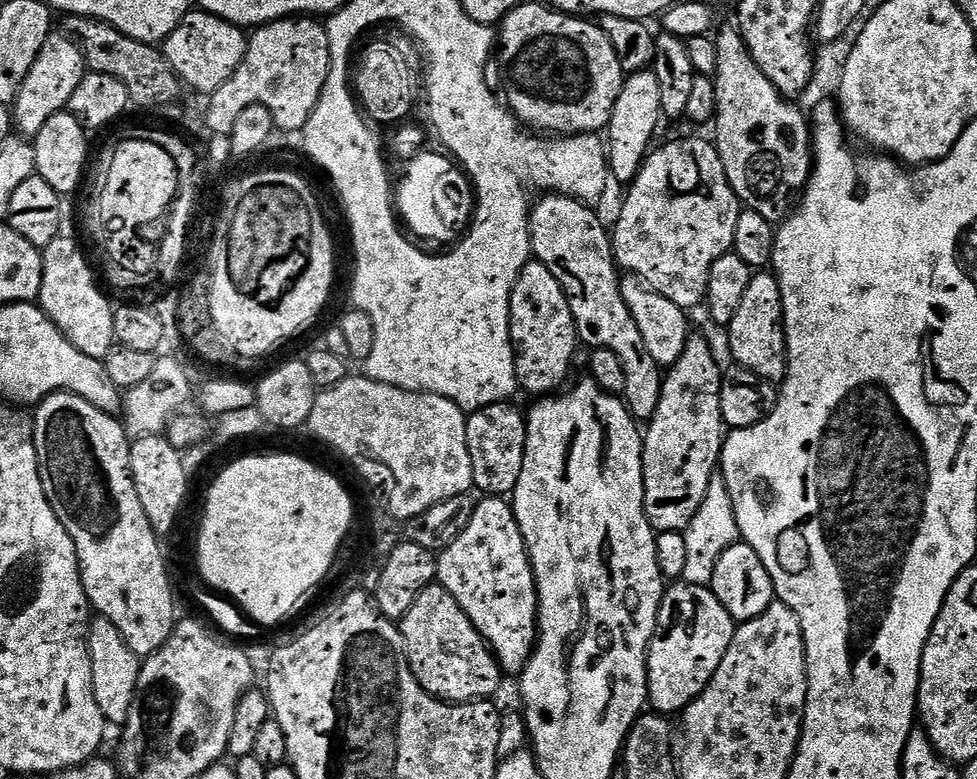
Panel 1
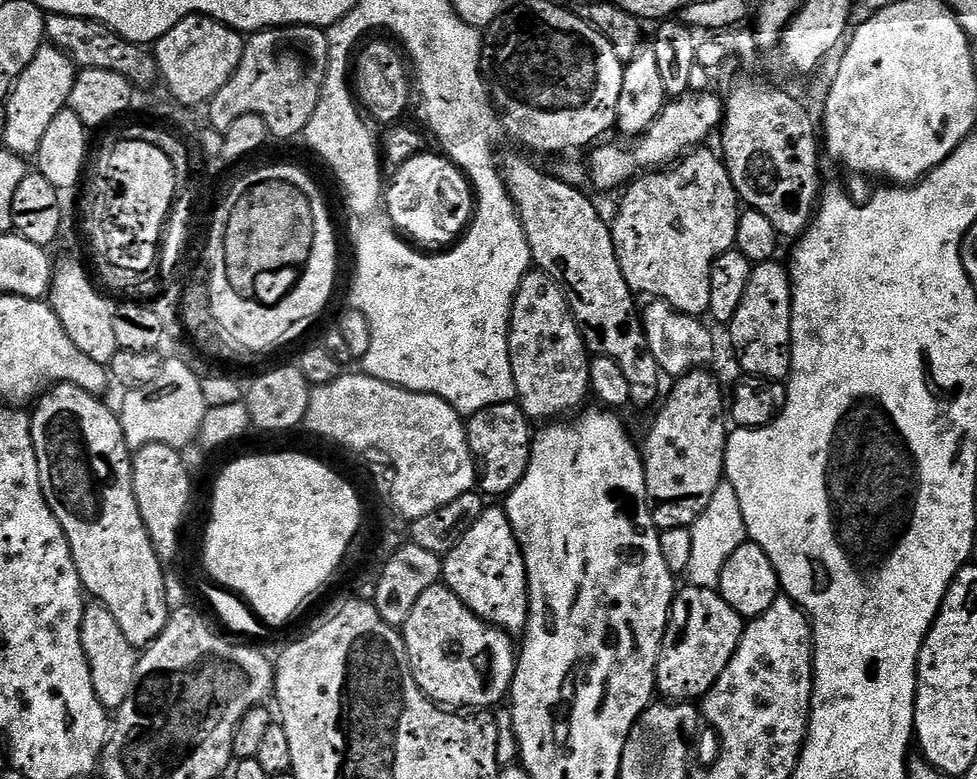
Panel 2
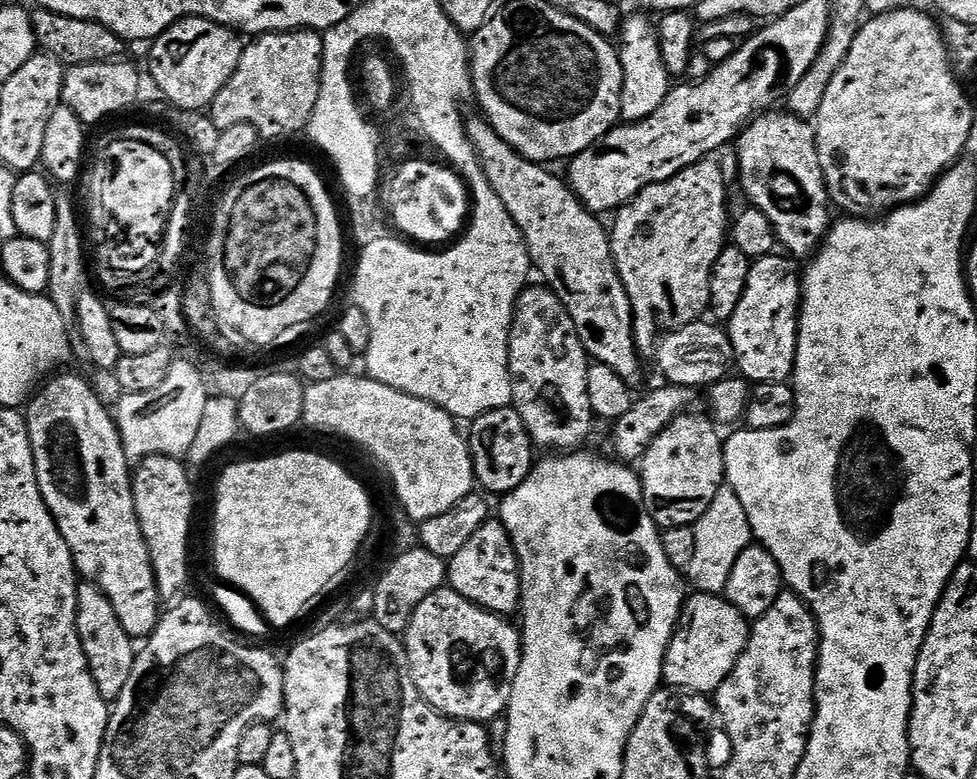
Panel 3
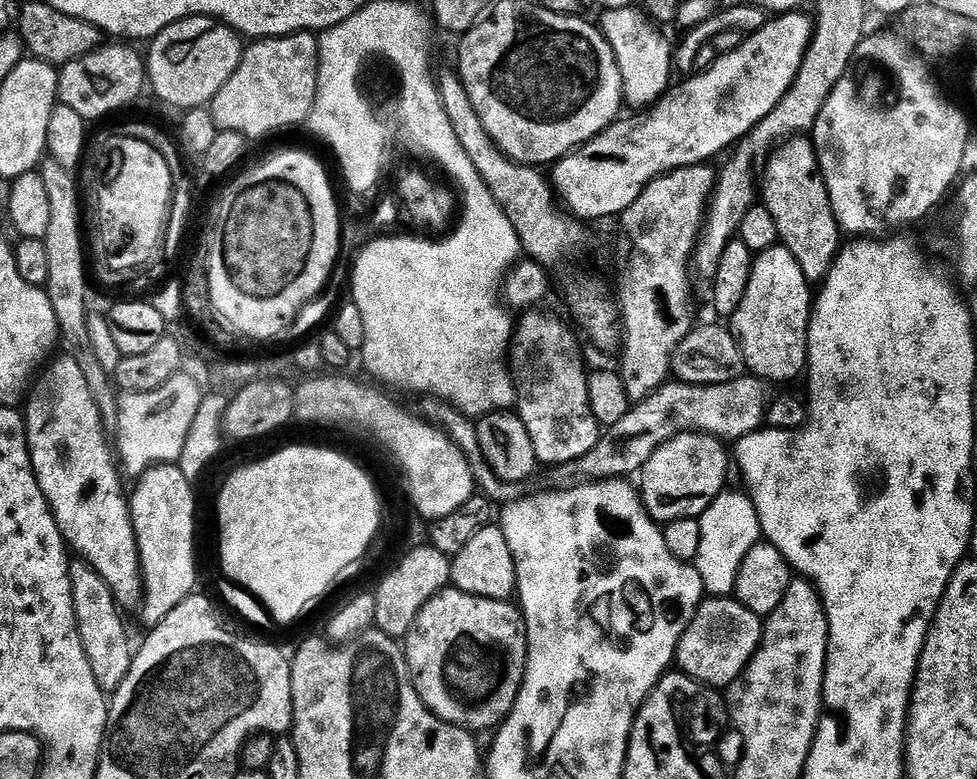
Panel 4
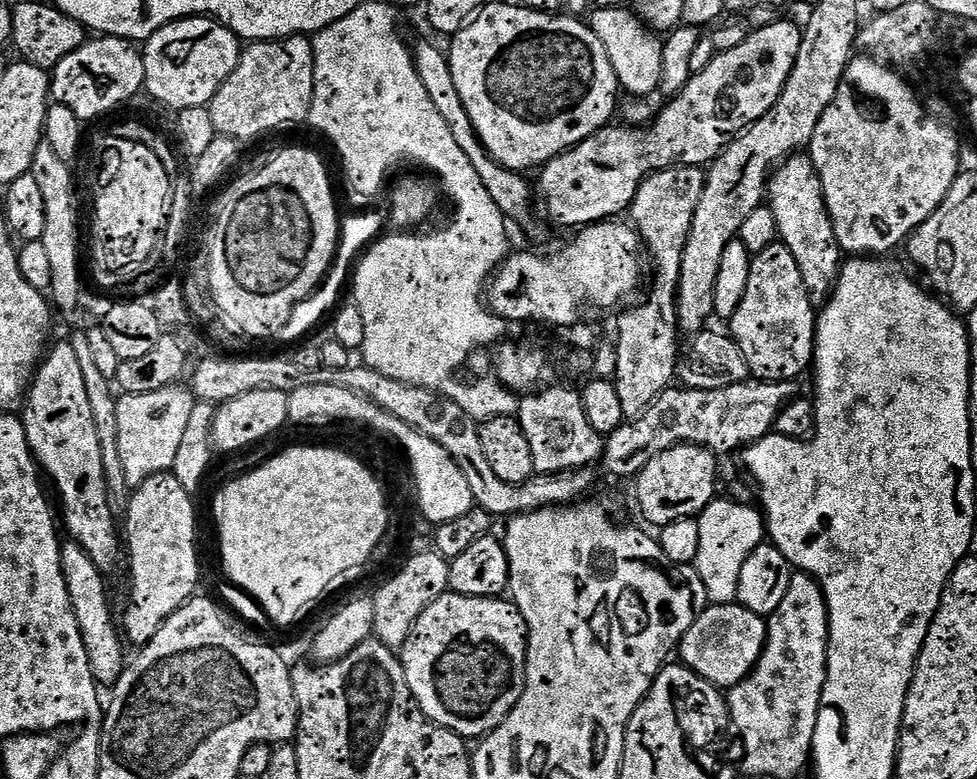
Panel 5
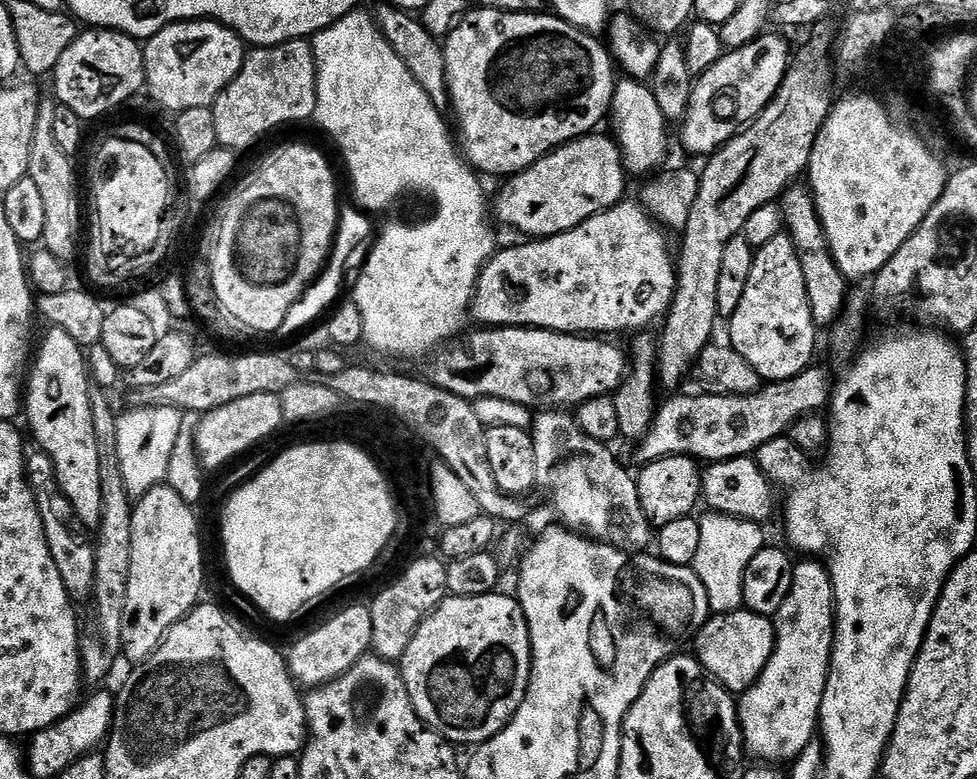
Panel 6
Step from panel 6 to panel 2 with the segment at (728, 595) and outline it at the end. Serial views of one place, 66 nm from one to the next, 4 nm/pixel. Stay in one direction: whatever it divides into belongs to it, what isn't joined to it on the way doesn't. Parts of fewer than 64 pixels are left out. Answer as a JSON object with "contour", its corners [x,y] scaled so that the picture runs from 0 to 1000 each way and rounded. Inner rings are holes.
{"contour":[[[738,619],[735,629],[731,629],[723,655],[719,655],[719,660],[706,677],[707,710],[702,736],[703,748],[709,755],[736,756],[739,727],[743,727],[744,718],[747,711],[751,711],[751,706],[755,706],[755,701],[767,697],[764,665],[759,665],[759,650],[755,646],[751,624]]]}

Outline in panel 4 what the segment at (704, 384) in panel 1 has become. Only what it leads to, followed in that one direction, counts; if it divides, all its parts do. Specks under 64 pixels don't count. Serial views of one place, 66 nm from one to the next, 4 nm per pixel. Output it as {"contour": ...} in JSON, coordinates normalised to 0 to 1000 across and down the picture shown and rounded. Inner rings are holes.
{"contour":[[[699,555],[686,562],[686,567],[673,573],[653,611],[655,641],[664,662],[672,670],[715,665],[727,644],[731,644],[731,639],[742,630],[747,580],[741,575],[744,574],[733,561],[714,555]]]}

